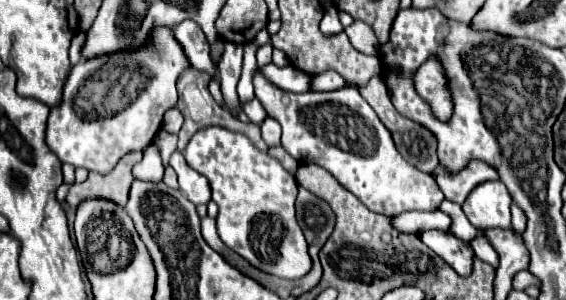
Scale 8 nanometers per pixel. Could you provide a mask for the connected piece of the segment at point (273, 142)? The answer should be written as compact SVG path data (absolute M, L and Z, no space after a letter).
M267 117L261 124L261 135L269 146L279 146L281 139L281 126L271 117Z

